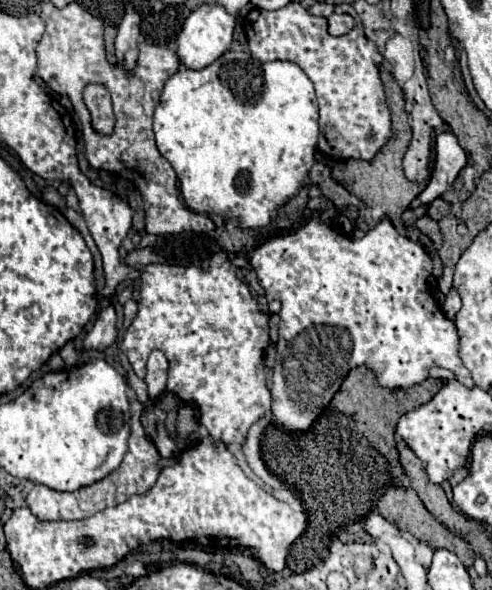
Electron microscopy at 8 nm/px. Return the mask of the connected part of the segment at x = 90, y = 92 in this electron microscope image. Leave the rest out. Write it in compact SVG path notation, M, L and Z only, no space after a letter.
M88 84L84 88L84 102L92 116L92 128L98 134L110 136L114 132L114 112L110 92L102 84Z

